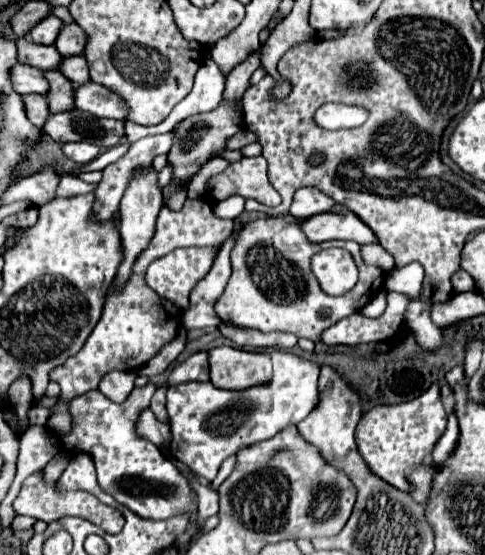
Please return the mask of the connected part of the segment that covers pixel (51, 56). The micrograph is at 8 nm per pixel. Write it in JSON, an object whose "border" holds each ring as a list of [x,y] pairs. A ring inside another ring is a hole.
{"border":[[[27,38],[17,40],[17,50],[19,50],[19,62],[29,64],[41,70],[59,70],[63,56],[55,50],[55,46],[43,46],[35,44]]]}

